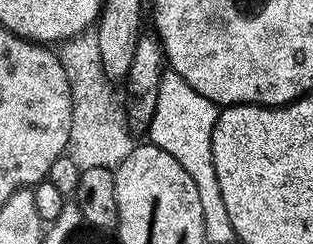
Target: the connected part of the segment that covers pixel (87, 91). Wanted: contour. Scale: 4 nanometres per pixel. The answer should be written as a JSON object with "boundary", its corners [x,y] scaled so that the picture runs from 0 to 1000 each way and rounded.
{"boundary":[[[297,123],[249,139],[246,152],[198,176],[188,225],[220,324],[233,426],[211,635],[256,697],[335,684],[367,693],[422,623],[431,574],[419,566],[425,557],[403,504],[396,455],[383,439],[367,443],[355,361],[361,344],[332,295],[310,139]]]}

